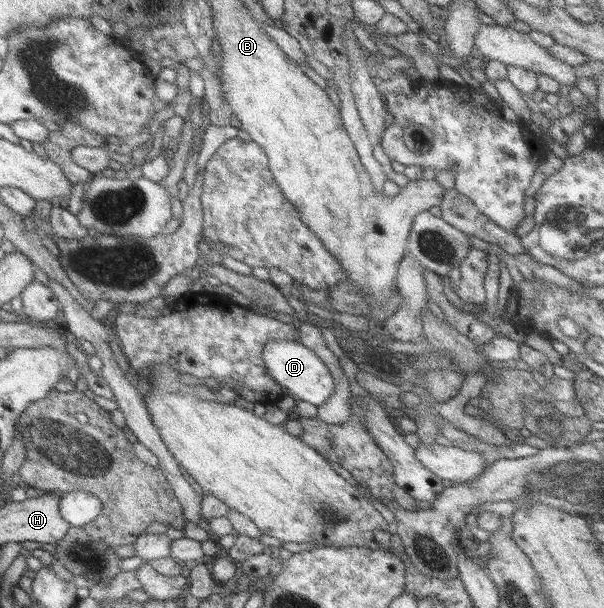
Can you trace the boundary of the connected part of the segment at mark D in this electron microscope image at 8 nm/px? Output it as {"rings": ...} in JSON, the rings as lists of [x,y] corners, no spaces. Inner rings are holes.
{"rings":[[[268,341],[263,346],[262,360],[267,373],[278,383],[285,394],[294,400],[306,401],[313,405],[321,405],[334,390],[331,374],[322,359],[297,341]]]}

